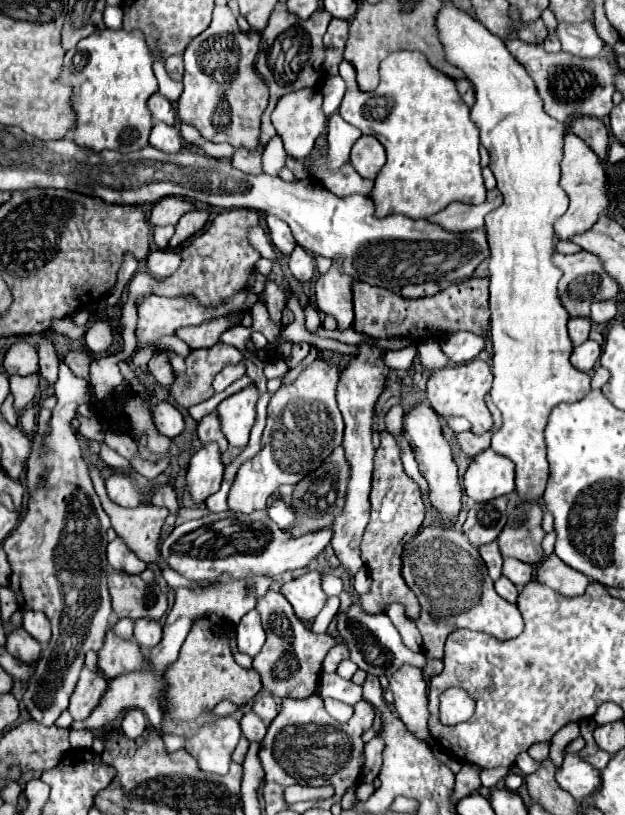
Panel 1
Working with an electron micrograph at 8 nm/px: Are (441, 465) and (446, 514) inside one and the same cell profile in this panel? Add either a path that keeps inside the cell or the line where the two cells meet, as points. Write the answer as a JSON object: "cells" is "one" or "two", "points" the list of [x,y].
{"cells":"one","points":[[441,490]]}

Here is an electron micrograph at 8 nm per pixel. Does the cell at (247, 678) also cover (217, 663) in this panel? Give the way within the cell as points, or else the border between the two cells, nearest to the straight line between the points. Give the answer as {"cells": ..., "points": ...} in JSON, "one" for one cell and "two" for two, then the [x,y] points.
{"cells":"one","points":[[231,666]]}

